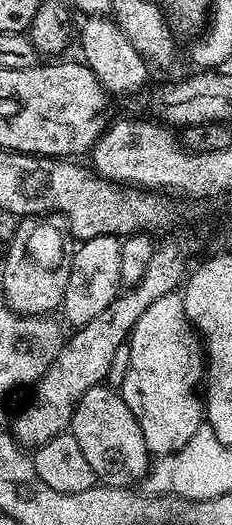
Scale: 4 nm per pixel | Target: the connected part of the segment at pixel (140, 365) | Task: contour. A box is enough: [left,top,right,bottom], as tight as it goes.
[119,293,206,457]

